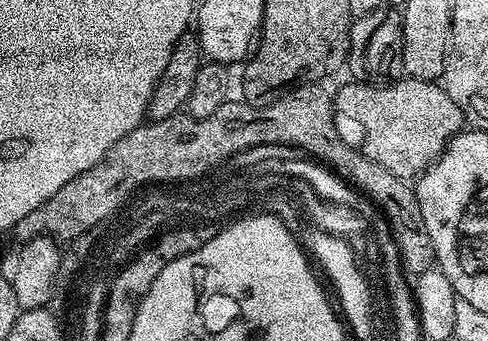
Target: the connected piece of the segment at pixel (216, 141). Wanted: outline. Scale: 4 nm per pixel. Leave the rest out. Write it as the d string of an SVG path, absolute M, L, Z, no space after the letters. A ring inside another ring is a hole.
M299 86L296 90L295 87L288 89L287 93L278 98L276 102L260 106L258 110L248 110L244 106L226 106L207 122L197 123L194 118L183 112L160 122L144 121L142 126L129 132L129 136L121 136L121 140L117 140L117 144L113 144L113 148L109 148L109 152L105 152L103 157L105 166L98 162L93 164L93 168L89 168L85 172L81 172L81 176L77 176L77 182L89 186L89 224L95 225L97 220L103 220L105 212L101 212L101 210L111 210L124 205L148 179L180 178L183 175L198 174L198 172L211 166L211 163L218 162L223 158L223 155L245 152L246 149L255 149L258 146L270 148L296 146L297 149L304 150L302 152L304 155L318 160L333 170L344 182L353 186L364 199L374 203L391 227L391 235L395 238L396 247L399 249L402 268L408 275L424 274L426 270L430 270L436 265L433 240L429 240L429 228L425 228L425 216L421 216L421 204L414 189L404 179L393 176L393 172L389 172L389 168L381 168L381 164L369 160L360 150L354 150L349 144L345 144L345 140L341 140L335 127L335 104L332 95L330 93L327 95L319 86ZM127 156L129 156L129 166L131 166L129 170L123 168L123 162L127 164ZM123 172L133 172L133 174L129 176L129 180L125 180Z

